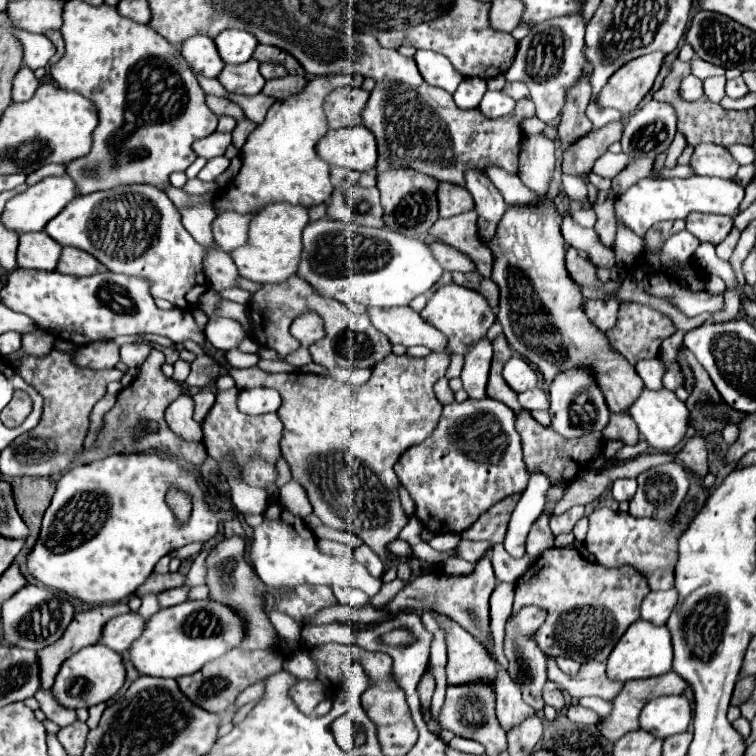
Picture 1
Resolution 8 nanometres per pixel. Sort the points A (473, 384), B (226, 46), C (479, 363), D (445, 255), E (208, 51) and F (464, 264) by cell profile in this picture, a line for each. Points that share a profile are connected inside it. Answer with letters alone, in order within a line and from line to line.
A C
B
D F
E

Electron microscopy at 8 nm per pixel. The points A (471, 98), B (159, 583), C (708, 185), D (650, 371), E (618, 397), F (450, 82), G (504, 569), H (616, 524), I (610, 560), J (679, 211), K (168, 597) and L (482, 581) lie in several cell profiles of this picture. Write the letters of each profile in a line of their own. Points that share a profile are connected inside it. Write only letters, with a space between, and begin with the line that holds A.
A
B
C J
D
E
F
G
H I
K
L

